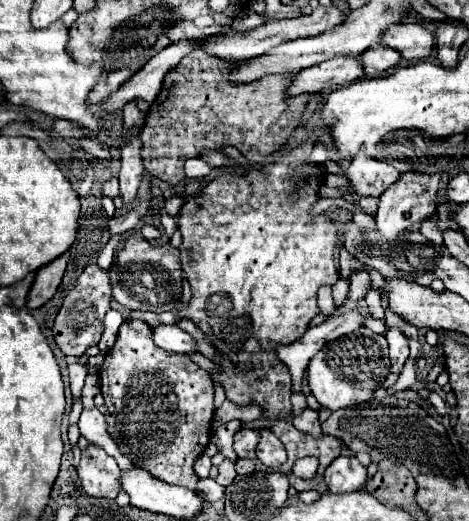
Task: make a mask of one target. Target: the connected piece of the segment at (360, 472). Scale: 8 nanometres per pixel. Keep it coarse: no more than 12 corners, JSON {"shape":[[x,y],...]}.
{"shape":[[339,456],[325,470],[329,492],[353,492],[367,480],[355,456]]}

